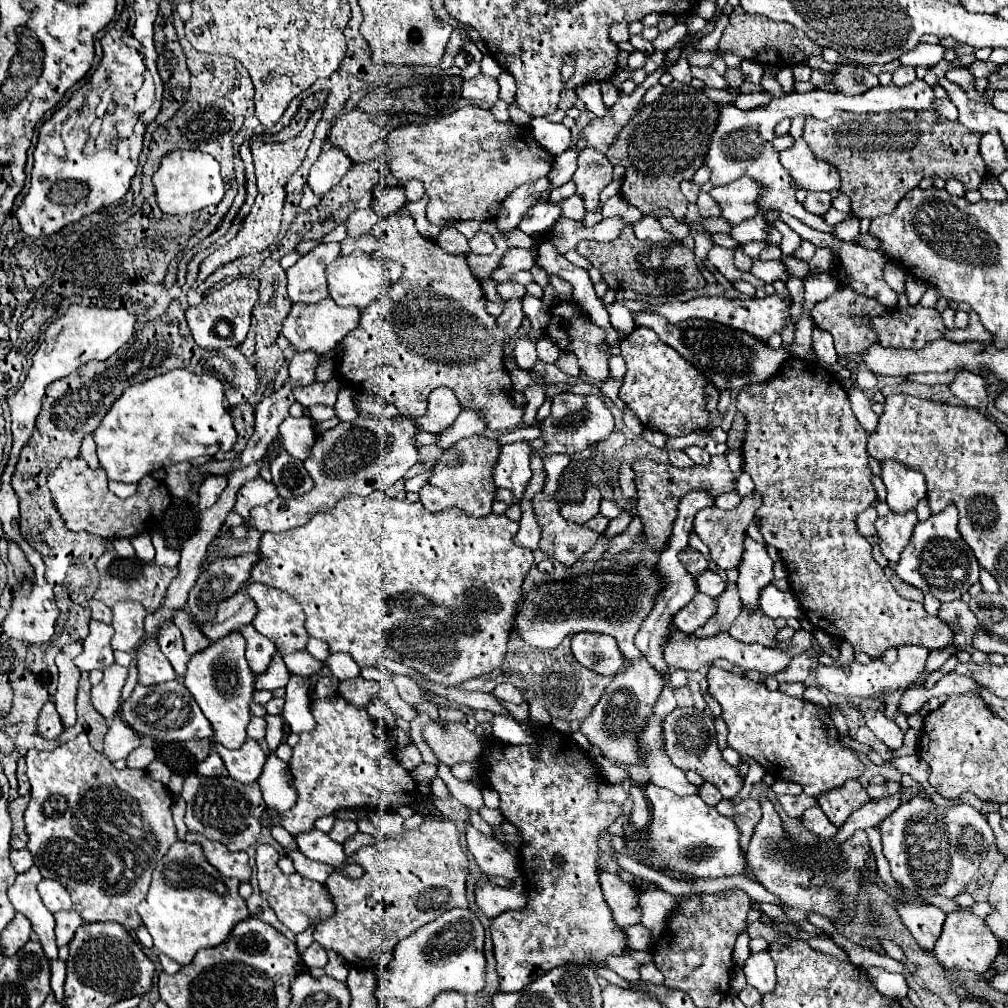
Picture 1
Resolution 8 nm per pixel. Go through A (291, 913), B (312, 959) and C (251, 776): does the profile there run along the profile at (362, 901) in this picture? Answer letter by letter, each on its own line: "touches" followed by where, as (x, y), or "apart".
A: touches (334, 904)
B: touches (321, 945)
C: apart

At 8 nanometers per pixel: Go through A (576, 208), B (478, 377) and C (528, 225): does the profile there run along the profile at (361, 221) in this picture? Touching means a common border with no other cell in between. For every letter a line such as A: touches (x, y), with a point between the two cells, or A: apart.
A: apart
B: touches (374, 225)
C: apart

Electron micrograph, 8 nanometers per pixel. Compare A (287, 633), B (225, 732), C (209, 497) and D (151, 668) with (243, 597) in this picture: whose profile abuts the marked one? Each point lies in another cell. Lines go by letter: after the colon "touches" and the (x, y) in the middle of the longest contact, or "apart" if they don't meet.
A: touches (252, 600)
B: touches (226, 636)
C: apart
D: apart

